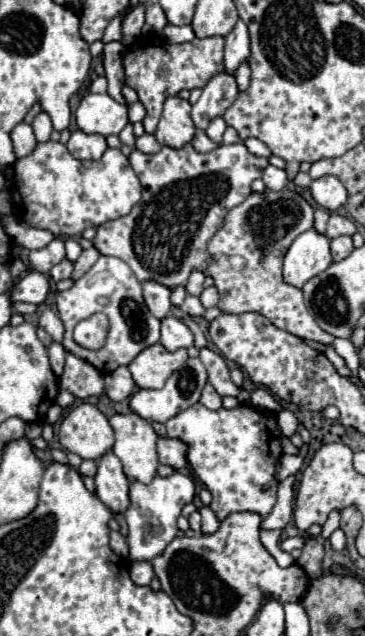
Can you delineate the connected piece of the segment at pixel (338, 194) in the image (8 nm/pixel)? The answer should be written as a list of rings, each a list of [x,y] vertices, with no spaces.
[[[326,175],[322,179],[312,181],[310,191],[312,191],[314,201],[328,211],[336,211],[338,207],[342,207],[346,203],[346,197],[348,197],[340,179],[336,179],[332,175]]]

